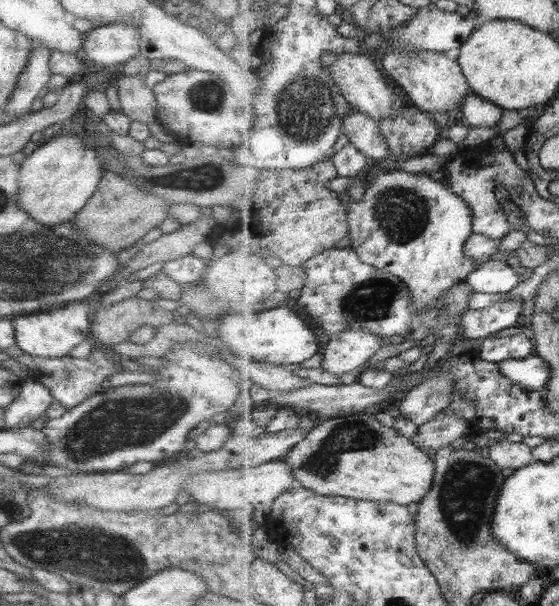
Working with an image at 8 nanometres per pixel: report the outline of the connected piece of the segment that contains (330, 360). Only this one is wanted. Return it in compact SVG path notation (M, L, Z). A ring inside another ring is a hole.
M346 329L324 346L321 365L328 373L336 376L350 373L360 365L368 363L372 355L384 346L384 336L366 329Z

